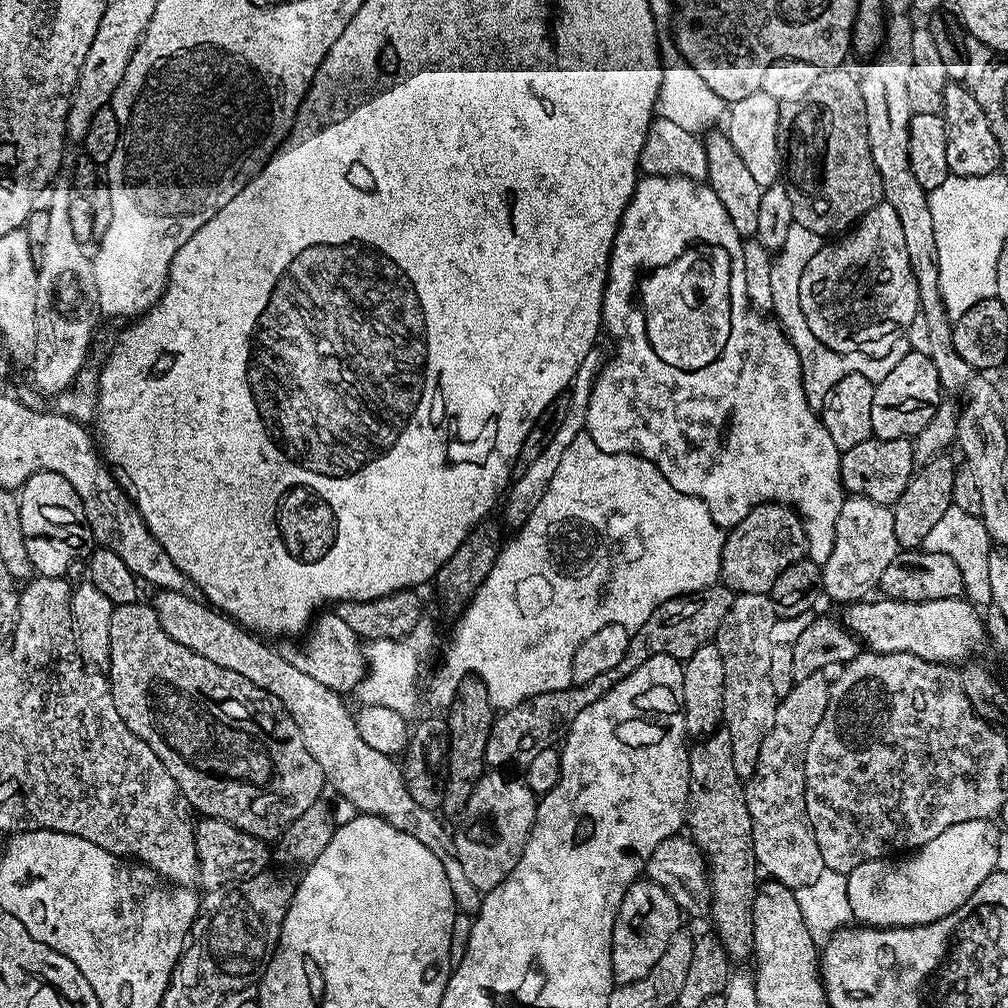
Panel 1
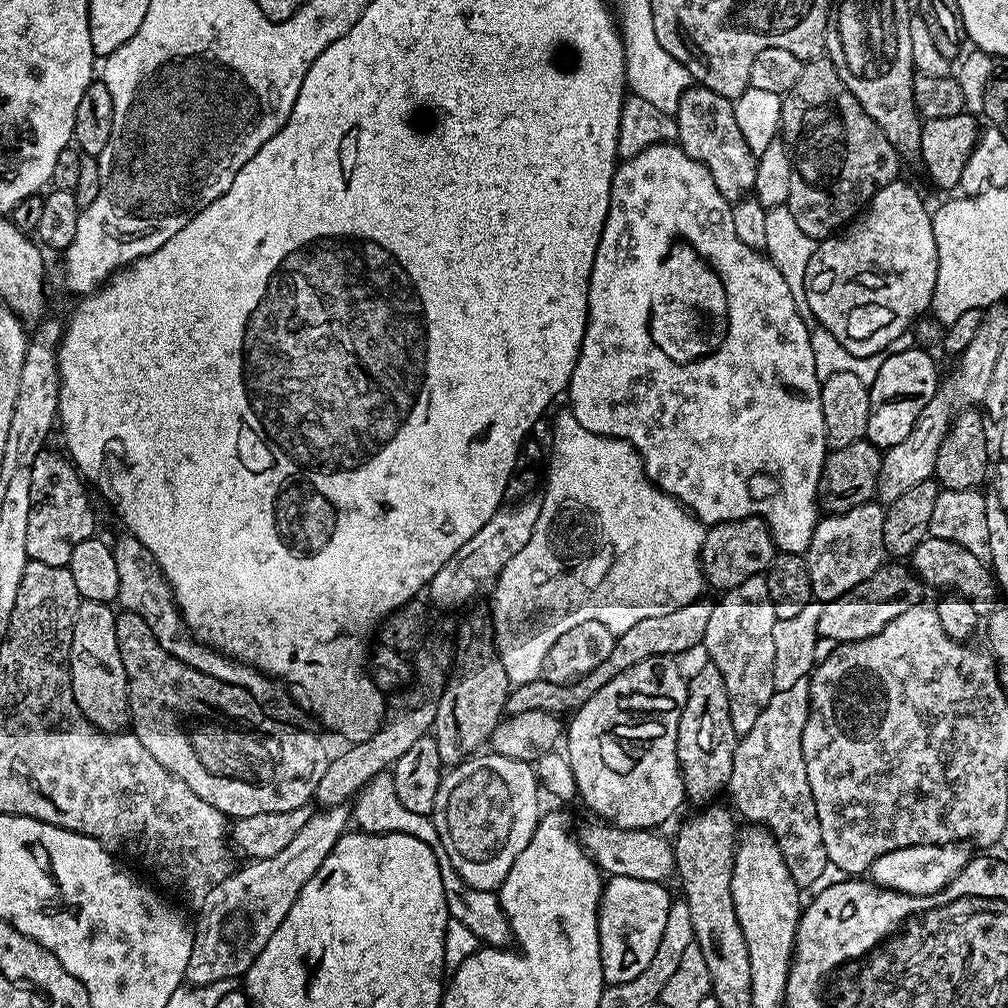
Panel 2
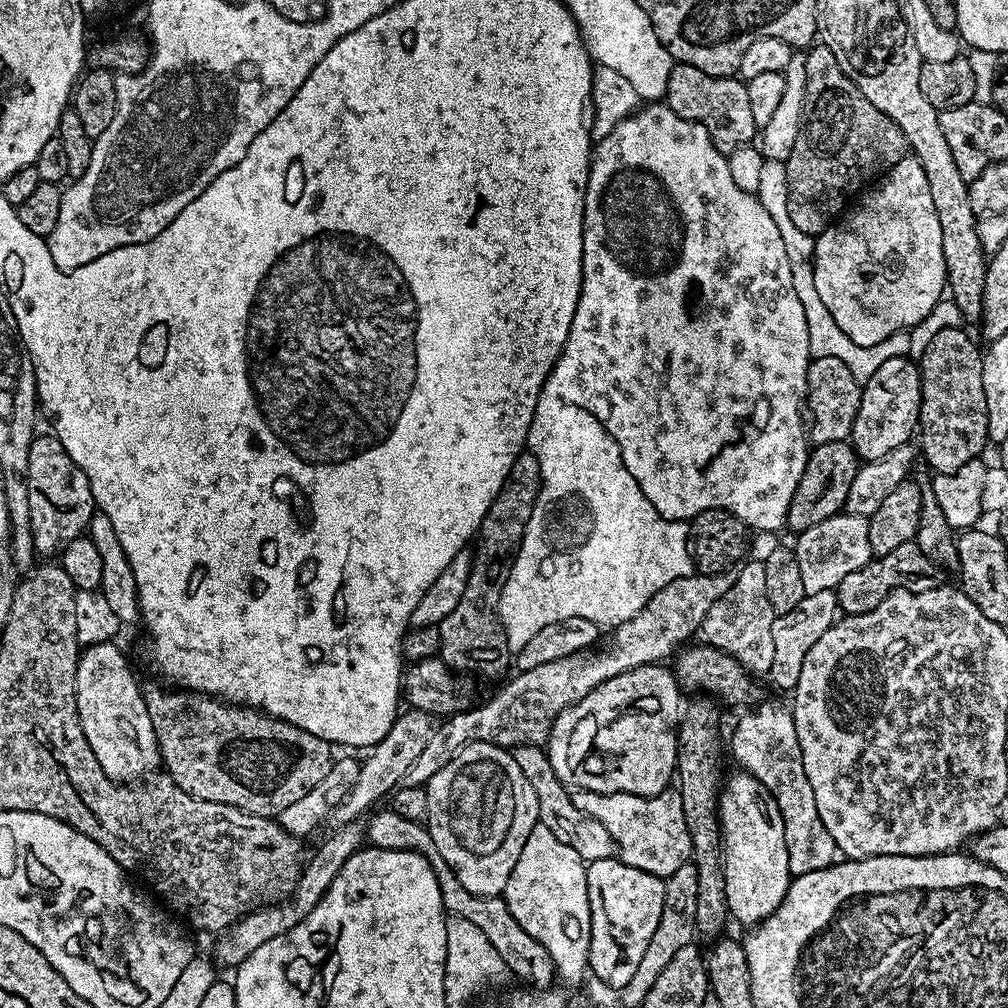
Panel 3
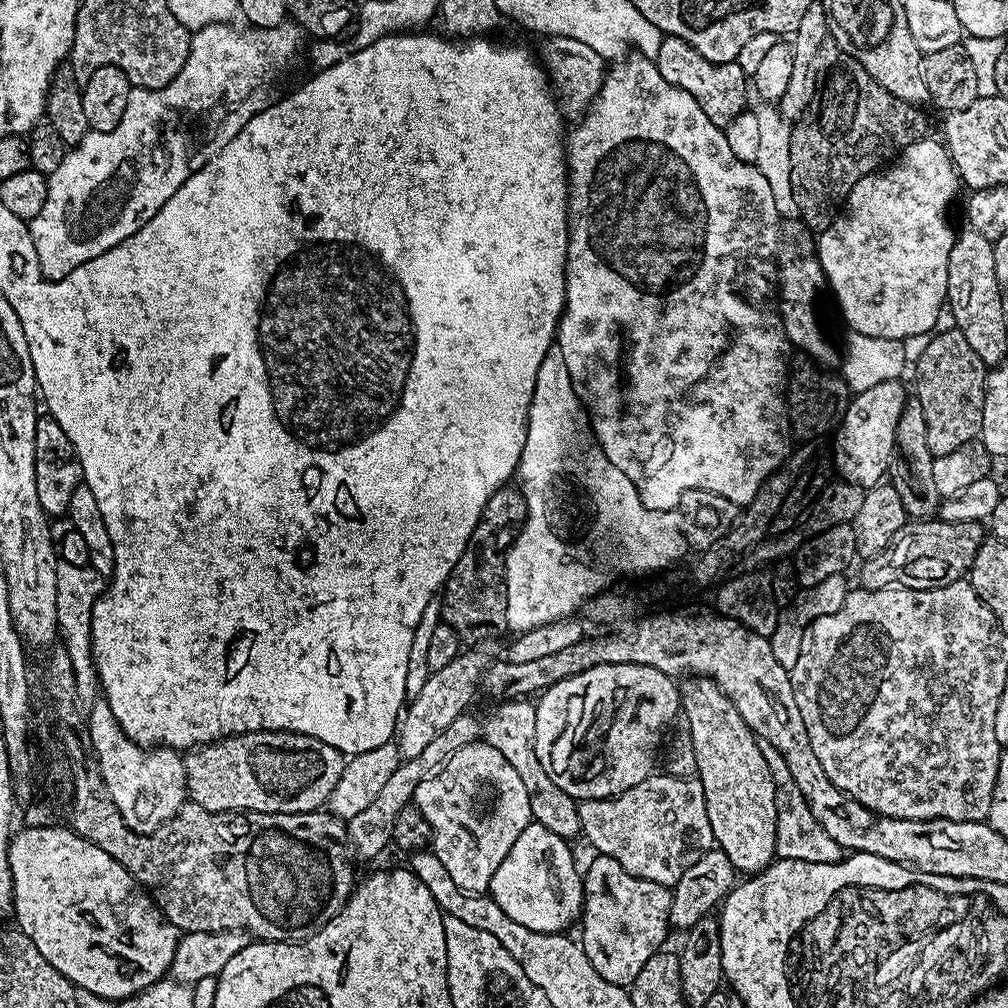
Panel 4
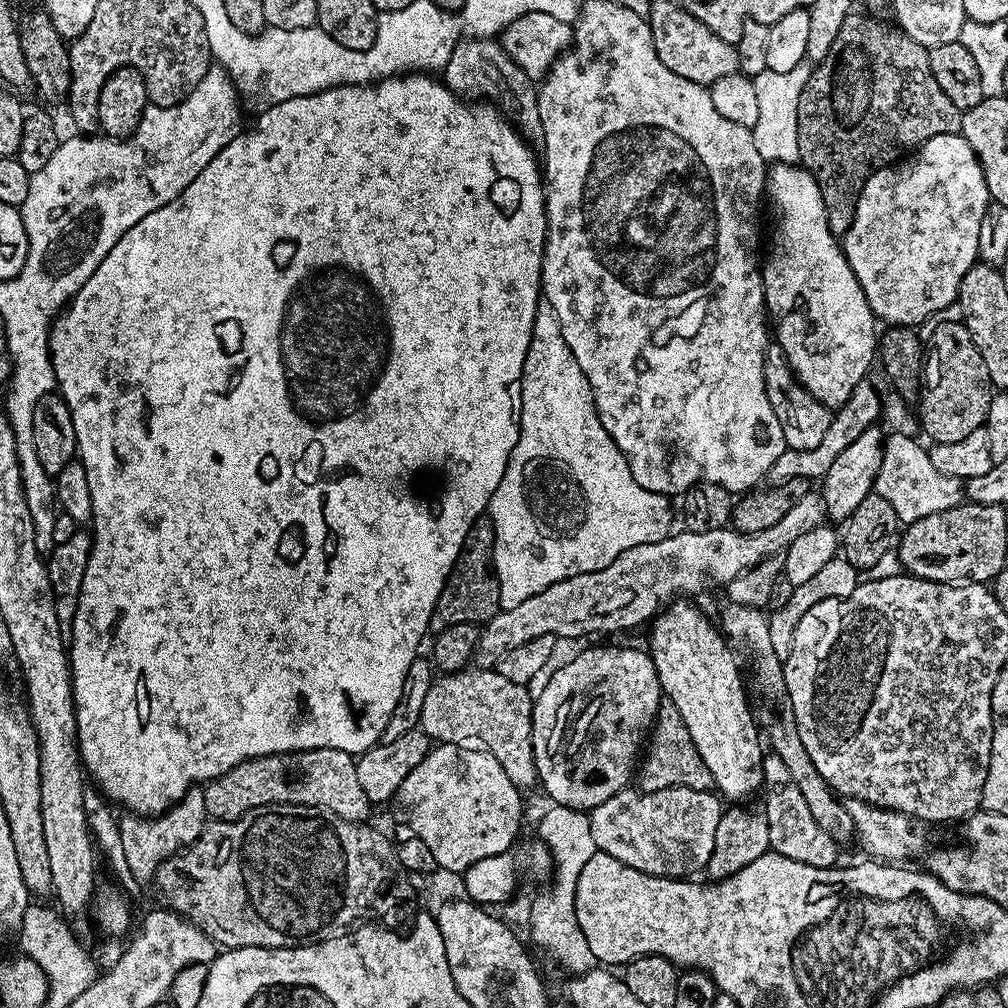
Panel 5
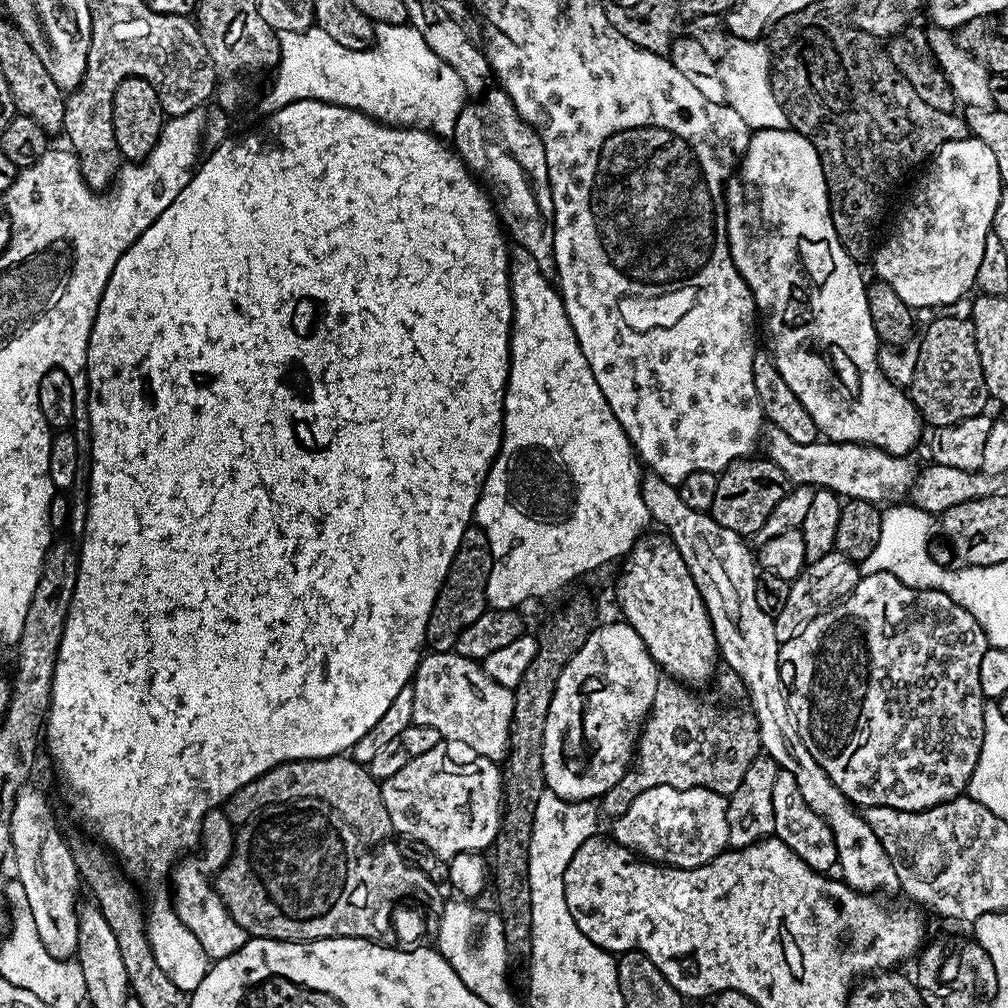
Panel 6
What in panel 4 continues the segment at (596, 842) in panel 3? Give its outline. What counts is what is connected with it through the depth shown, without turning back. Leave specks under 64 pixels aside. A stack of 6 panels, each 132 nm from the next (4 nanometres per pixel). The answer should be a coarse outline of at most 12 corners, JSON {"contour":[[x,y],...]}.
{"contour":[[506,700],[482,720],[522,778],[535,823],[568,842],[581,835],[577,801],[542,770],[536,705]]}

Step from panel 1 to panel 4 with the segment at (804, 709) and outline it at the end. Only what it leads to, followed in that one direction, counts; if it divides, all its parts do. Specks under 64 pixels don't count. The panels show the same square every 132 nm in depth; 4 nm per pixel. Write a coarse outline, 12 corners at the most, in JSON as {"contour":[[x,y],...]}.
{"contour":[[760,741],[774,778],[776,856],[836,864],[842,849],[810,814],[782,754]]}

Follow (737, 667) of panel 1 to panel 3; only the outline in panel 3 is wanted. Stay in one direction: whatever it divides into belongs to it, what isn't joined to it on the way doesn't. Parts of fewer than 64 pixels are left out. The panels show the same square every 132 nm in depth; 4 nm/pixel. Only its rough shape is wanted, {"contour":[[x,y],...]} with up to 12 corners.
{"contour":[[764,561],[739,565],[698,632],[749,673],[771,673],[777,616]]}

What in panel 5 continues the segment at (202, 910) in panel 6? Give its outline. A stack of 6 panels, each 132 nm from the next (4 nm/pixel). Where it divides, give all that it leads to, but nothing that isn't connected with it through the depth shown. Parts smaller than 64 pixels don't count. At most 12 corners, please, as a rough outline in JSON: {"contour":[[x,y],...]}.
{"contour":[[203,787],[151,819],[118,821],[127,865],[139,884],[204,833]]}

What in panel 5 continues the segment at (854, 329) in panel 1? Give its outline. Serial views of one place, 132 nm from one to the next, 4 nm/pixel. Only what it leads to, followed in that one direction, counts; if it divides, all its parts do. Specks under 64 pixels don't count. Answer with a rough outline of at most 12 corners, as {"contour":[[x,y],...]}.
{"contour":[[959,132],[866,178],[842,247],[877,321],[957,303],[989,203]]}

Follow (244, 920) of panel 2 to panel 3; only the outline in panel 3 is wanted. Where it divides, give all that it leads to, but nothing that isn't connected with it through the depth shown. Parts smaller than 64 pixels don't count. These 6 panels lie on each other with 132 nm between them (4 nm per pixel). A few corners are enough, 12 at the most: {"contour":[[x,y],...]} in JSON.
{"contour":[[409,707],[363,757],[358,782],[331,814],[357,821],[387,797],[433,734],[428,713]]}

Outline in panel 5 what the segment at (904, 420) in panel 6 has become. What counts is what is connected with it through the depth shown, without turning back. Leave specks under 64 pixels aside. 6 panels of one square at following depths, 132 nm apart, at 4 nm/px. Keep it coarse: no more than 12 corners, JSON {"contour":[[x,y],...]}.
{"contour":[[799,163],[766,172],[775,343],[841,408],[878,321]]}

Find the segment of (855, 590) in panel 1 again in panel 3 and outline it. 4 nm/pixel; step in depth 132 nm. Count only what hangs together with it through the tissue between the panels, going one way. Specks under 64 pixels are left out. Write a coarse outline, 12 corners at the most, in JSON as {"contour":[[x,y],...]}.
{"contour":[[831,516],[795,539],[807,594],[873,559],[866,516]]}

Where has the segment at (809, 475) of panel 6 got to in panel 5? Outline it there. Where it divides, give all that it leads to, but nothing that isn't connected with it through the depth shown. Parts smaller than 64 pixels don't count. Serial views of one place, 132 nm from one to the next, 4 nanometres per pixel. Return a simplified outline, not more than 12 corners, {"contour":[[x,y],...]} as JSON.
{"contour":[[885,439],[875,492],[904,526],[956,508],[958,478],[919,439]]}

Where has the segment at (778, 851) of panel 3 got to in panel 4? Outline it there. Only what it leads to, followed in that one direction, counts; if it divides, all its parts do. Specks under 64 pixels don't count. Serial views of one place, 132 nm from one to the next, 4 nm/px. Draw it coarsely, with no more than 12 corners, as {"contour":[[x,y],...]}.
{"contour":[[714,681],[679,685],[715,847],[776,856],[774,778]]}

